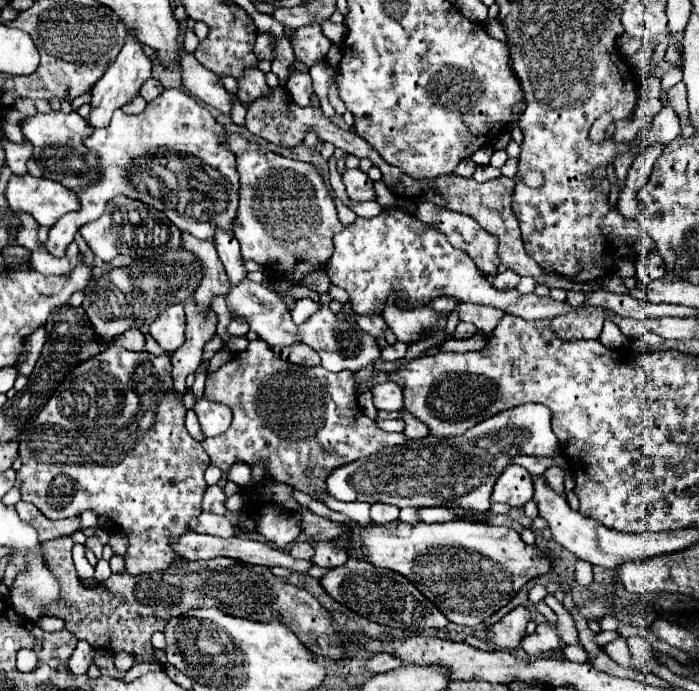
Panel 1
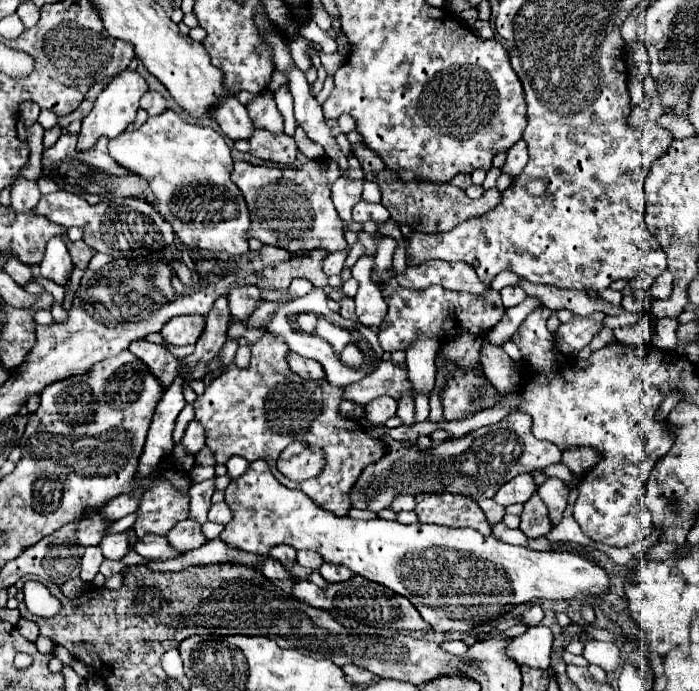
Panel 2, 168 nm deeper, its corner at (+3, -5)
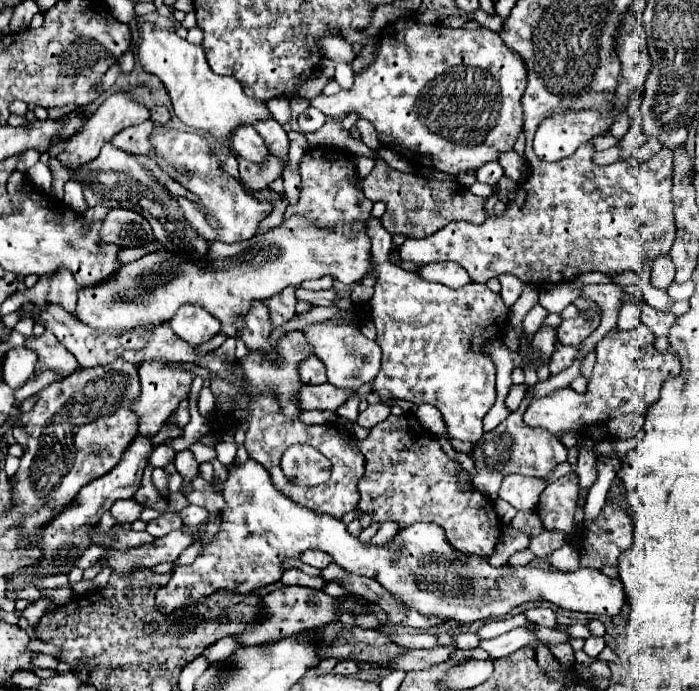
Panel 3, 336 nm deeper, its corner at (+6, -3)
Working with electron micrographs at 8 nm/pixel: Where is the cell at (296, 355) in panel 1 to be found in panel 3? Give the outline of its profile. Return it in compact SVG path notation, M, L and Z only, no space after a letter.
M315 356L301 360L297 370L299 370L303 384L323 384L327 380L325 370L323 370L323 362L319 362L319 358L315 358Z

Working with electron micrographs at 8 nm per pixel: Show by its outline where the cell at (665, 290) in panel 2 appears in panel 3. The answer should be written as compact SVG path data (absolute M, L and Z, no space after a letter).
M659 258L659 262L655 262L653 270L651 270L651 284L661 288L661 290L667 290L667 286L673 282L675 278L675 266L671 262L671 258Z

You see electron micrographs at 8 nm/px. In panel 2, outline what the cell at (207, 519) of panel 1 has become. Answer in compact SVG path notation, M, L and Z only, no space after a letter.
M182 520L178 522L168 534L166 534L166 540L170 546L176 548L176 552L184 554L188 550L194 550L194 548L200 548L202 544L206 544L206 538L202 536L200 532L200 524L194 522L194 520Z

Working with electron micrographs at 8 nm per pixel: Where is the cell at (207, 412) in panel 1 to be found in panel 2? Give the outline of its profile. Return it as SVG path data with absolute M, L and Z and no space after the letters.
M192 420L192 422L188 424L186 434L184 434L184 438L182 438L182 444L184 444L186 452L192 454L192 456L198 454L198 452L204 448L204 428L202 428L200 422Z

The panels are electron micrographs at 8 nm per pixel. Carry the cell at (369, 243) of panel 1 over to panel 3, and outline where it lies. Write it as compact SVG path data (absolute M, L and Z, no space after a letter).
M439 262L439 264L431 264L431 266L421 266L417 270L417 274L423 280L441 282L449 288L463 288L465 284L471 282L467 270L463 270L463 266L459 266L455 262Z

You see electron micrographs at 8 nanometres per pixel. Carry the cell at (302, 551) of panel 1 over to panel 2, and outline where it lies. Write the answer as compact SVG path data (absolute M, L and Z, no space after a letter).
M300 550L300 552L298 552L298 564L300 564L300 566L306 566L306 568L318 570L318 568L324 564L324 560L322 560L322 556L318 556L318 552Z

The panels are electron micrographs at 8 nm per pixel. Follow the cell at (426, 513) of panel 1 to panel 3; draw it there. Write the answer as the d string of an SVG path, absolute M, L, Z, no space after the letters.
M393 520L383 522L383 524L381 524L381 528L377 530L377 534L371 538L371 542L385 542L387 538L395 536L397 532L399 532L399 526L395 526L395 522L393 522Z

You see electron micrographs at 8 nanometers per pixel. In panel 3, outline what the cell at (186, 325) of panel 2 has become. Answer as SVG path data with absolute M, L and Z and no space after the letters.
M181 306L169 322L171 330L191 346L203 344L221 332L221 322L199 306Z

